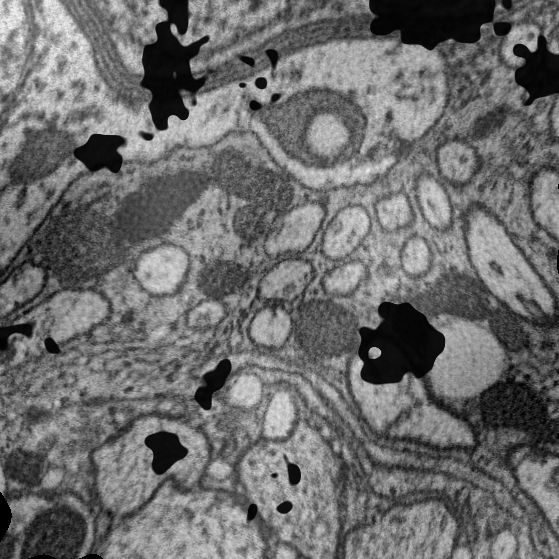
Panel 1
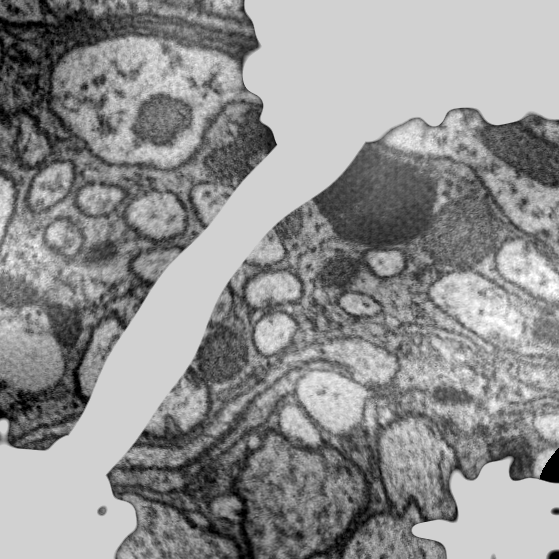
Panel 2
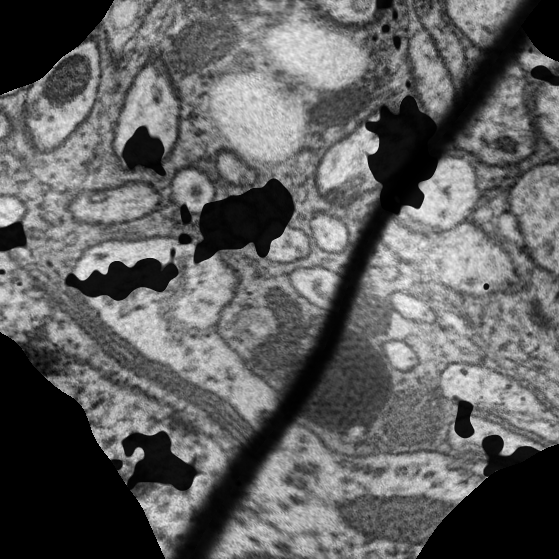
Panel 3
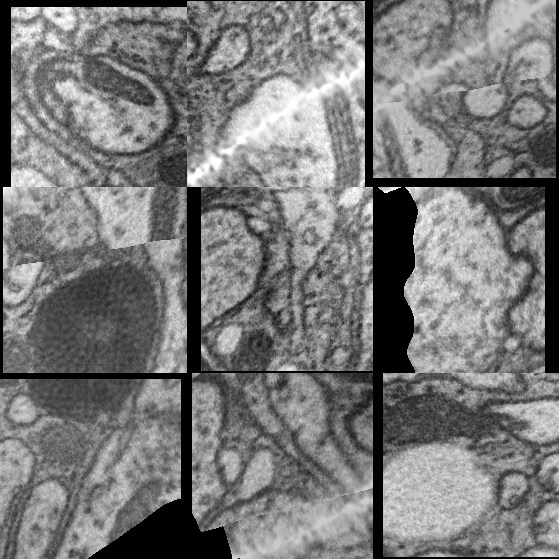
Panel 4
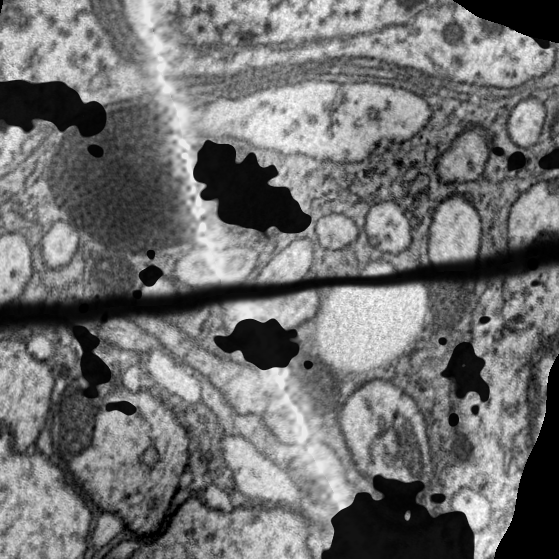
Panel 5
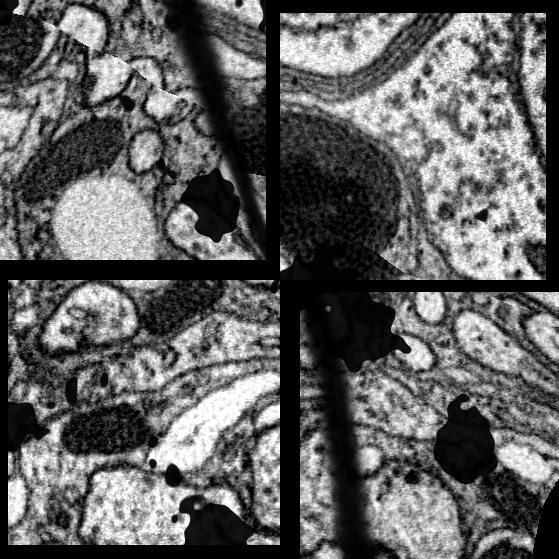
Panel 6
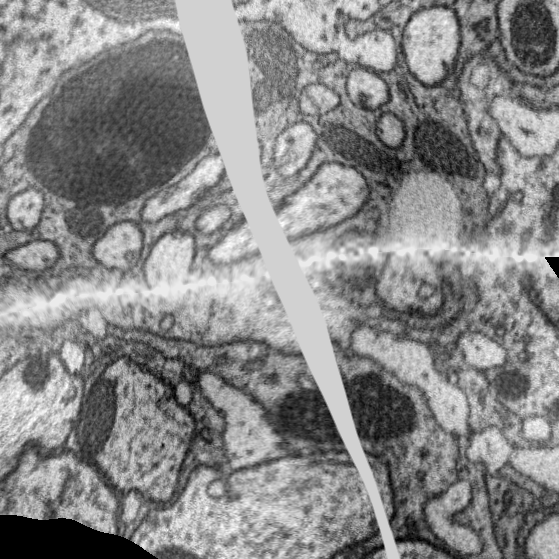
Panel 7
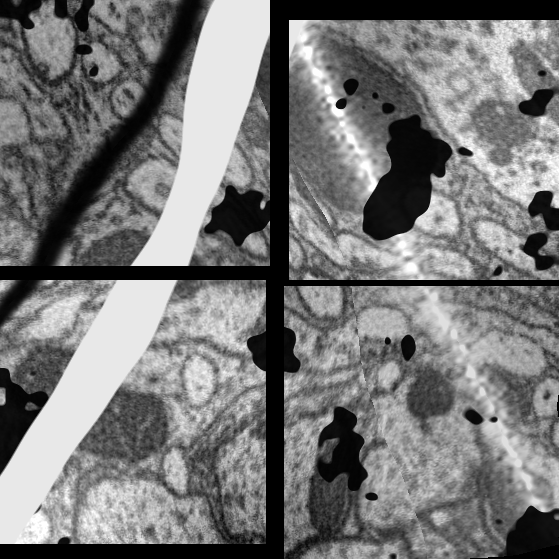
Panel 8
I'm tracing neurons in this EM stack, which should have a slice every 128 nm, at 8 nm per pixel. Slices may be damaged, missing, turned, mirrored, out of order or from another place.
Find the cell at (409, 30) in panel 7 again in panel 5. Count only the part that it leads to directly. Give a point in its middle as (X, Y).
(453, 243)

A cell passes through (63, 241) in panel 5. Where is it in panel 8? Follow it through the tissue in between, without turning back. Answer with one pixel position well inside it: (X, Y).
(433, 210)

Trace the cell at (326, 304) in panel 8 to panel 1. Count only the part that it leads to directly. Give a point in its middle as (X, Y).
(271, 328)

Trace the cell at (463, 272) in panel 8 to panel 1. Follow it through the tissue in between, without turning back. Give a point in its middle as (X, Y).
(206, 315)

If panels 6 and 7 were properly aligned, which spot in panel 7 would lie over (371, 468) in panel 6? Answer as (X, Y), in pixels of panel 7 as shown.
(73, 363)

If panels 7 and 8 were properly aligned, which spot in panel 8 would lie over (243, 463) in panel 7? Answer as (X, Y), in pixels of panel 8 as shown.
(170, 485)

